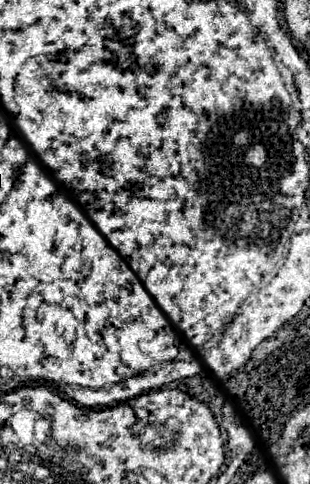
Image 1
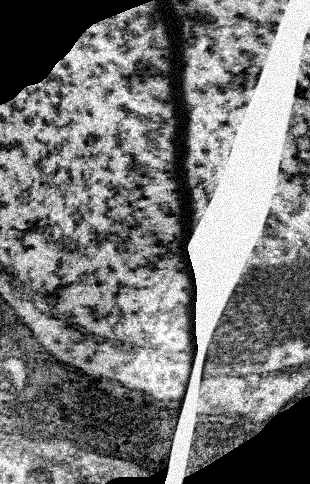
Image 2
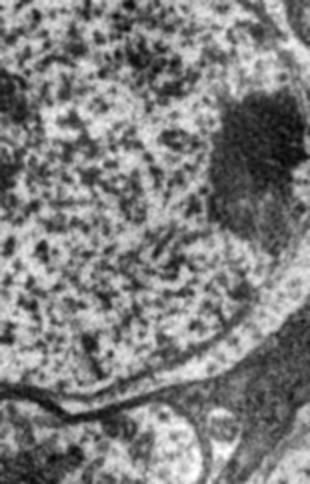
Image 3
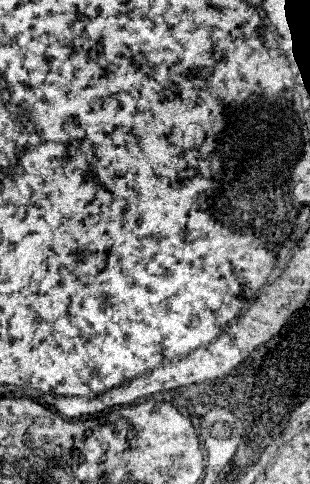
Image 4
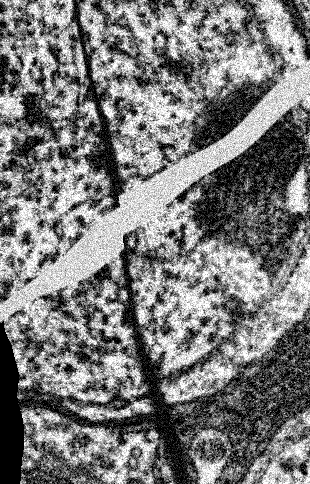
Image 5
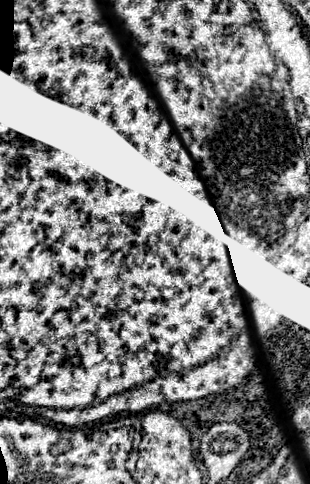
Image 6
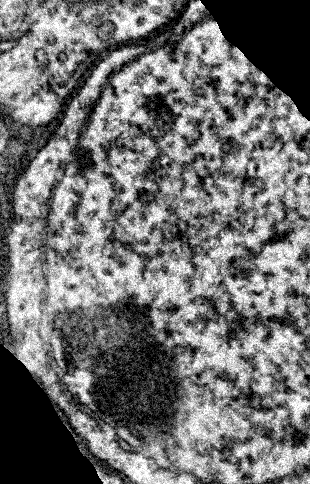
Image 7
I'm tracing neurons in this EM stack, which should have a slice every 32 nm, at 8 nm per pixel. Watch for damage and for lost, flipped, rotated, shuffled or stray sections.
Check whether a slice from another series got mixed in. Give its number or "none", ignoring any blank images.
none

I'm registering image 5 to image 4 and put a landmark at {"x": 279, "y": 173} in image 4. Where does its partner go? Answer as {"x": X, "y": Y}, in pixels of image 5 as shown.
{"x": 272, "y": 186}

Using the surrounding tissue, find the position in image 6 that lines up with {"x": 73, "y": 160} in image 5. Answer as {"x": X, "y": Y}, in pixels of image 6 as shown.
{"x": 65, "y": 183}

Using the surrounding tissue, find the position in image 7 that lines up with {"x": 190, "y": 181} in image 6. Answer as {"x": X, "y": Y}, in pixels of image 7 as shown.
{"x": 169, "y": 296}

